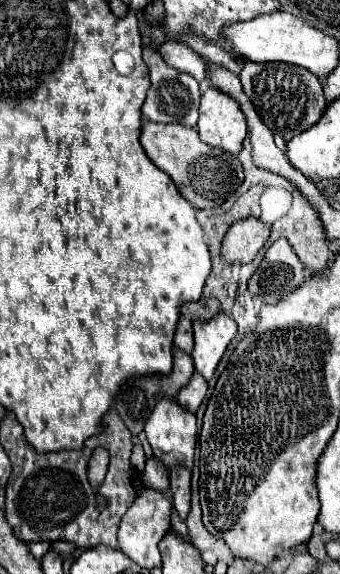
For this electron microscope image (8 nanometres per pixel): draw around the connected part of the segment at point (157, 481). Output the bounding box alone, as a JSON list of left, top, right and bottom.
[143,457,169,493]

